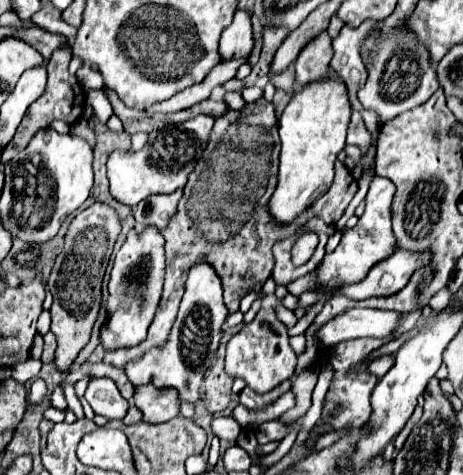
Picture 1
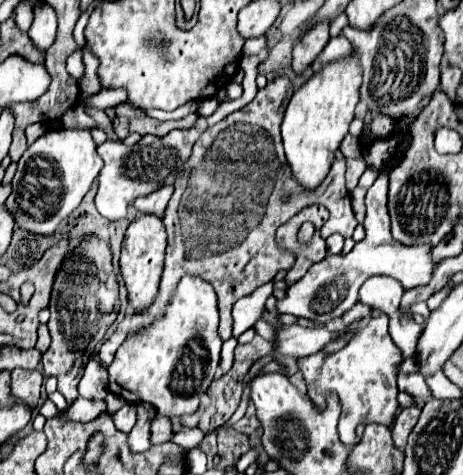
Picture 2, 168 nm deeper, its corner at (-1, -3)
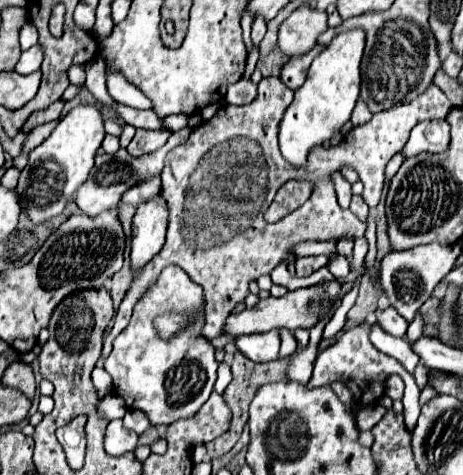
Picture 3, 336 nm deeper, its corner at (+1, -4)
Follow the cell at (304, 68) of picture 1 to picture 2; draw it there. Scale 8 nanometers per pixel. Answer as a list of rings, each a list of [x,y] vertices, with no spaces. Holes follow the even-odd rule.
[[[320,22],[318,26],[304,32],[292,50],[292,56],[294,56],[292,70],[296,74],[302,74],[306,68],[310,68],[310,64],[318,58],[320,50],[324,50],[324,46],[328,44],[328,38],[330,38],[328,22]]]

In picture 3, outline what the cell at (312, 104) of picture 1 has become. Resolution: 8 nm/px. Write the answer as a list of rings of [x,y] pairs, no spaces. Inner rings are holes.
[[[350,29],[336,35],[330,45],[312,61],[304,85],[296,91],[292,105],[280,123],[280,151],[296,167],[306,163],[306,155],[314,145],[330,141],[334,133],[350,119],[360,95],[360,61],[364,53],[364,31]]]

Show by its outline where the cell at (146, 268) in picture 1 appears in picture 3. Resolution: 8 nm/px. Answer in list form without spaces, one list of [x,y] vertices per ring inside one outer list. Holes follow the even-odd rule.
[[[158,195],[142,205],[132,223],[132,271],[140,271],[164,245],[166,237],[166,201]]]

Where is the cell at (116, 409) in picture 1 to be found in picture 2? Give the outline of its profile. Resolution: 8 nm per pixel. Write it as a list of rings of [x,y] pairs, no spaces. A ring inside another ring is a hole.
[[[124,404],[118,412],[112,414],[112,420],[116,424],[118,430],[122,432],[130,432],[134,422],[136,422],[136,406],[134,404]]]

